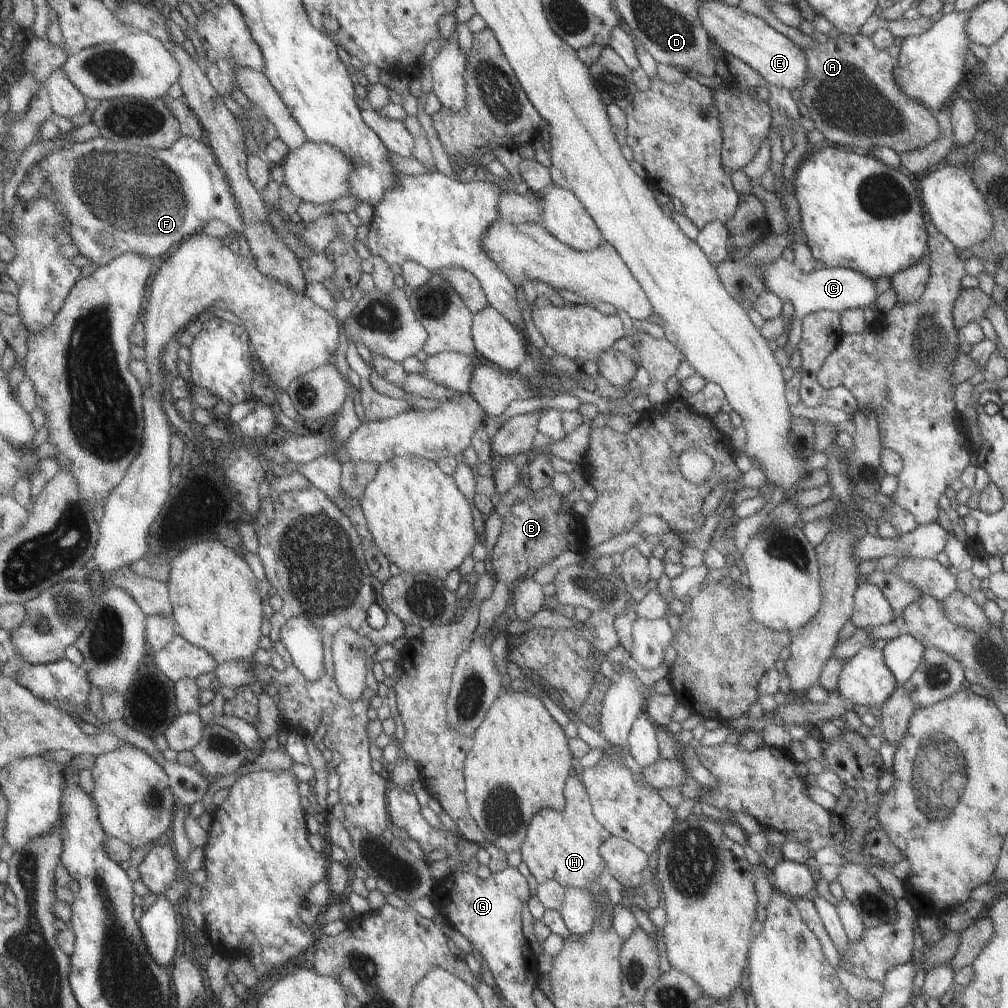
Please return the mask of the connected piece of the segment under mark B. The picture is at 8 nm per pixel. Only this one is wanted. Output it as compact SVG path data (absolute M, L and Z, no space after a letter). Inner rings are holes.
M524 464L519 469L519 476L528 488L528 496L527 499L516 501L510 507L507 516L503 518L498 540L489 550L498 582L493 588L492 596L485 600L480 608L480 619L475 632L482 638L485 638L485 634L492 629L494 620L505 612L514 584L530 575L542 576L544 572L550 570L552 560L562 556L564 552L585 555L592 548L587 543L583 520L573 510L564 510L561 506L563 502L561 494L548 484L533 485L529 479L529 465Z

